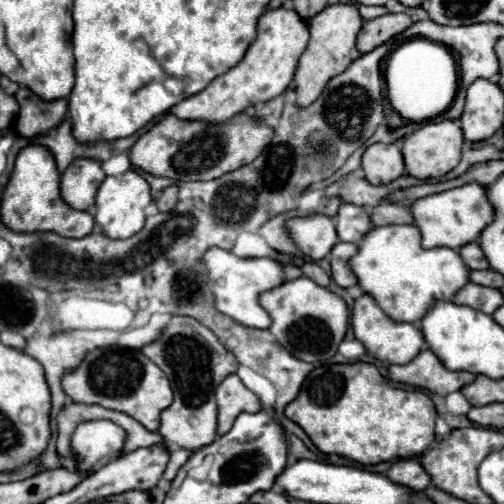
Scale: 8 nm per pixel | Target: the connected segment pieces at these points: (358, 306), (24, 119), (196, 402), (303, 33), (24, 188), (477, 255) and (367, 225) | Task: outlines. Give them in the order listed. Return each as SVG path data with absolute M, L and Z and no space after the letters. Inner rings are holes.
M363 294L361 298L355 300L353 304L353 310L351 310L351 326L353 326L353 332L355 332L355 338L365 346L365 350L379 358L379 360L387 360L389 364L407 364L411 362L423 348L425 340L423 340L423 334L421 330L417 328L417 324L399 324L399 322L393 322L379 306L377 302Z
M19 88L15 98L21 106L15 130L23 138L31 138L51 128L57 128L67 116L67 98L45 102L29 88Z
M173 316L163 334L141 348L141 352L153 360L165 376L171 380L175 400L161 412L159 434L169 446L187 450L199 450L217 438L217 404L215 388L233 372L237 372L237 358L223 348L213 332L199 324L191 316ZM217 358L217 360L215 360ZM219 362L219 368L215 368Z
M287 8L267 10L259 18L257 40L249 46L243 60L227 70L223 76L217 76L203 92L181 100L171 108L175 116L181 120L207 120L207 122L223 122L231 116L243 112L247 106L257 102L267 102L287 90L295 76L295 68L299 64L299 56L305 52L309 42L309 28L307 22L295 12Z
M41 144L25 146L15 160L15 170L3 192L1 220L15 232L57 232L67 238L83 238L93 232L95 218L89 212L71 208L61 198L61 174L49 148Z
M469 242L469 244L461 246L459 256L461 256L463 264L471 270L487 270L489 268L489 264L487 264L487 260L485 260L485 256L483 256L477 242Z
M341 204L335 216L335 228L339 240L357 244L371 230L371 218L355 204Z

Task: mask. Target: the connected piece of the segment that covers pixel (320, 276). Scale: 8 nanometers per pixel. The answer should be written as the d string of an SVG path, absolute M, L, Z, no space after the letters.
M305 262L305 264L301 266L301 270L303 270L303 276L311 278L311 280L317 282L319 286L327 286L327 284L331 282L329 274L327 274L319 264L315 264L315 262Z

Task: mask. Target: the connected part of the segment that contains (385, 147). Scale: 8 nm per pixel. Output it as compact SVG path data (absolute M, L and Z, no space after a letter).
M371 144L363 154L365 178L371 184L389 184L405 172L401 150L395 144Z

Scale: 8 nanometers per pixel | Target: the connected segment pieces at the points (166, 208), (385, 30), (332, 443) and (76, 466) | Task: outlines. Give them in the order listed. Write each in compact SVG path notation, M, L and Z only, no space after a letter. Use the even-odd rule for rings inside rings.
M167 186L155 204L157 204L159 212L171 212L177 204L177 186Z
M385 14L373 20L367 20L357 36L357 50L359 54L367 54L373 48L381 46L389 38L401 34L413 24L413 18L409 14Z
M355 362L355 364L317 366L303 382L299 396L285 408L285 416L289 420L297 422L321 452L347 456L363 466L369 466L369 464L389 462L389 460L397 460L397 458L409 458L409 456L425 452L435 440L437 410L427 394L423 394L419 390L395 392L395 388L383 380L383 376L379 374L379 370L373 364ZM399 394L405 394L405 400L401 404L391 404L391 400L397 402Z
M87 420L83 424L79 424L71 436L71 452L73 458L69 460L67 468L71 470L79 470L79 472L87 472L93 474L99 468L103 468L103 464L109 464L111 460L117 460L119 456L123 456L123 444L125 444L127 434L123 432L123 428L119 428L119 424L111 422L111 420Z

